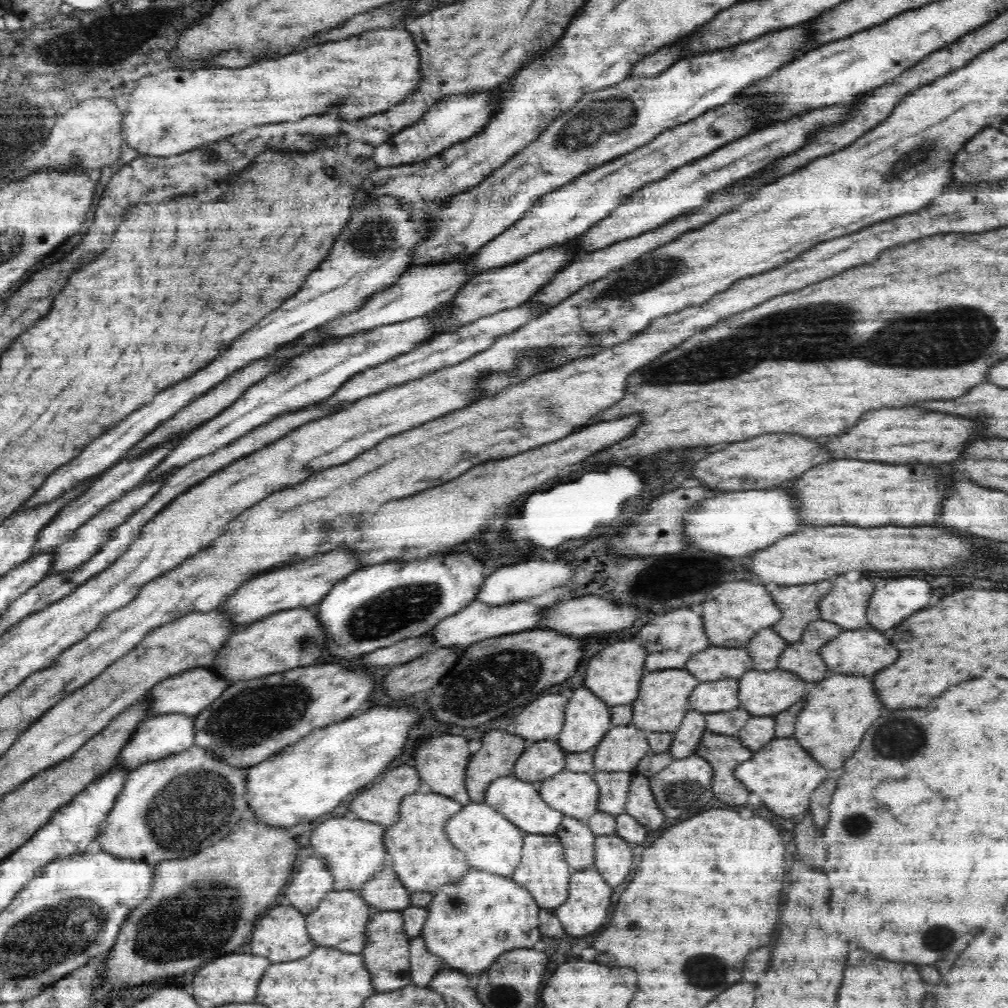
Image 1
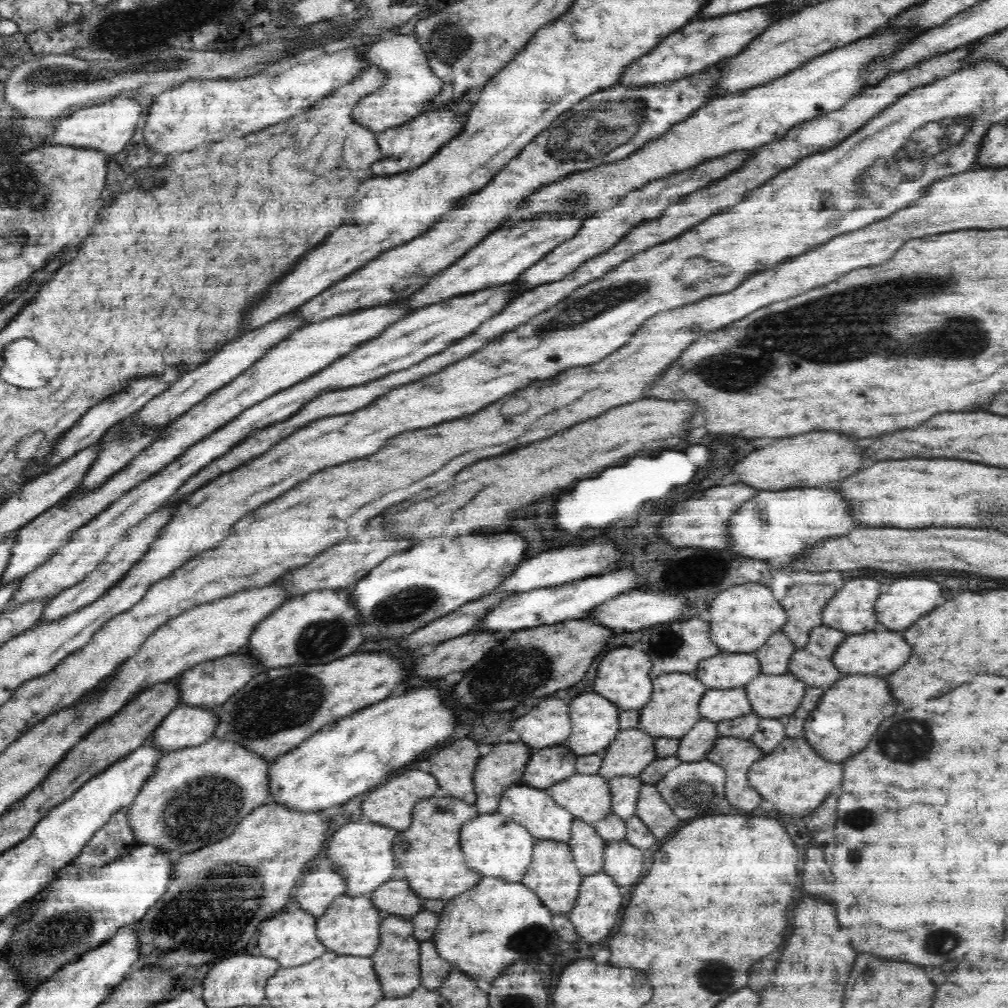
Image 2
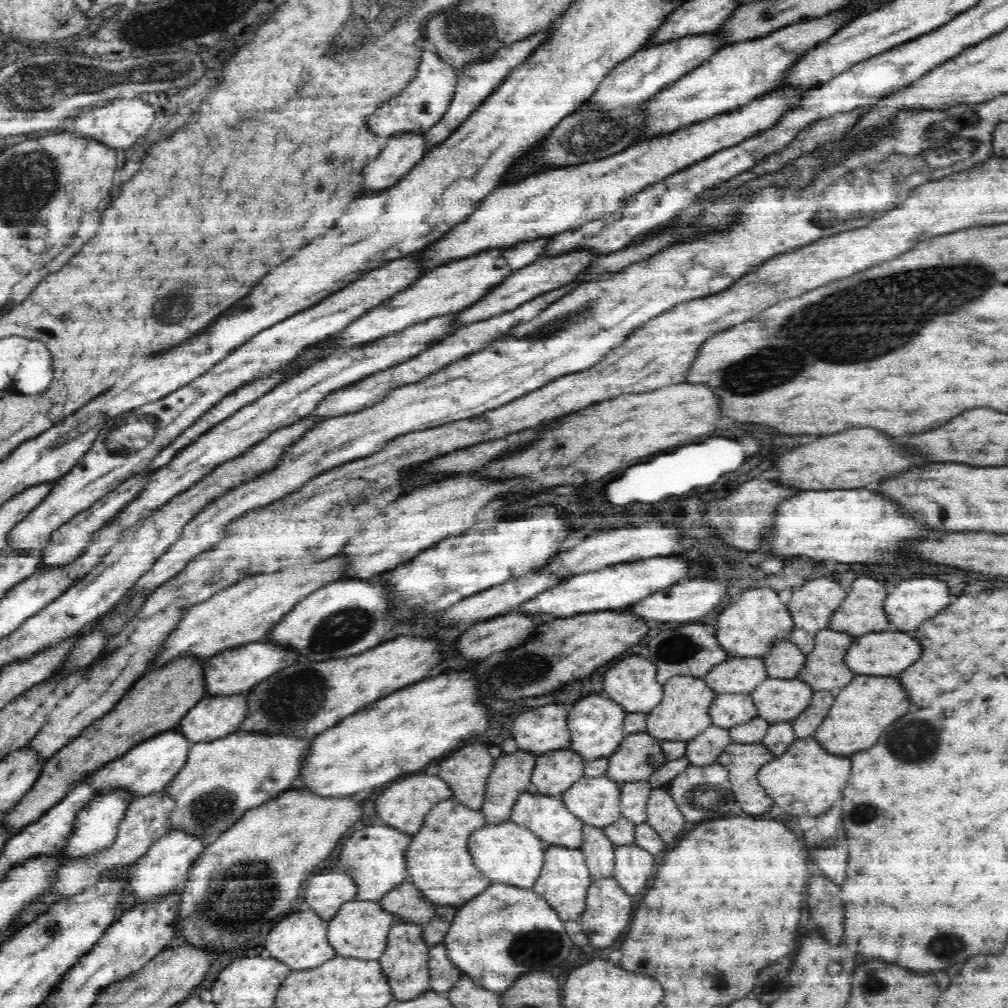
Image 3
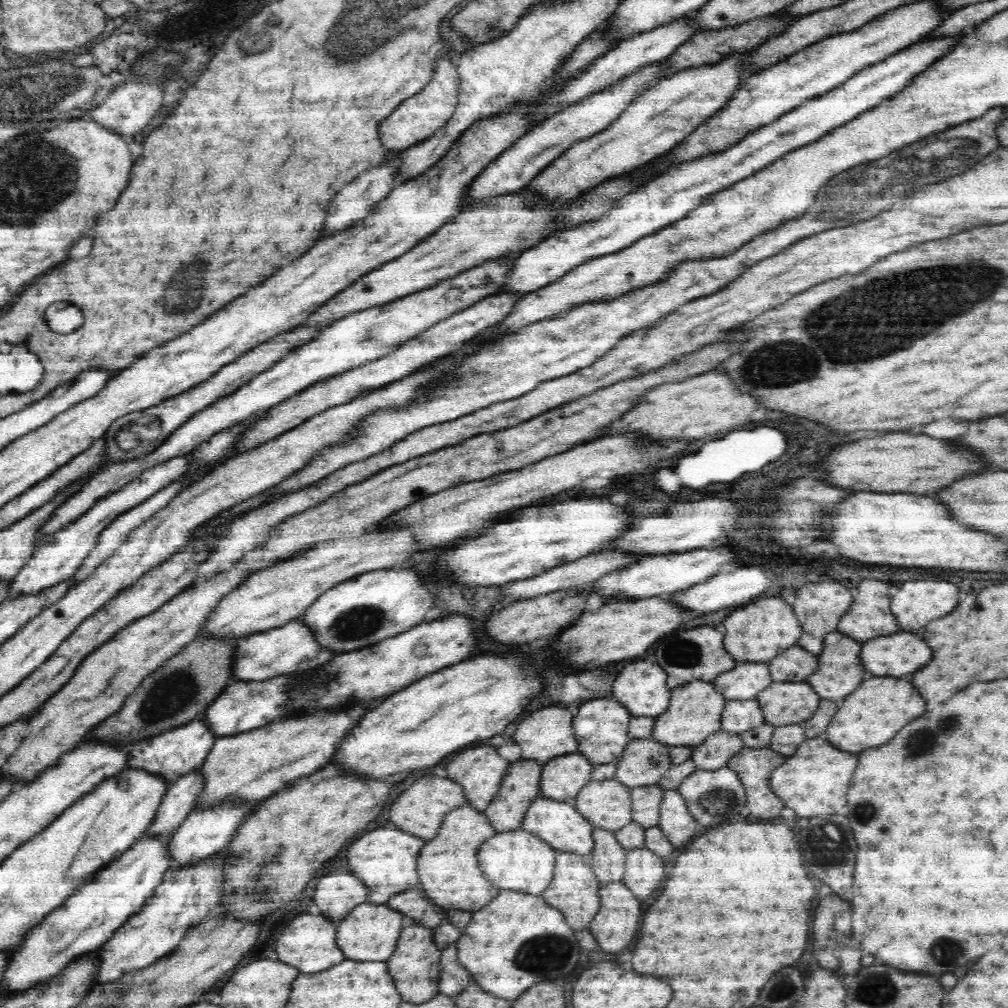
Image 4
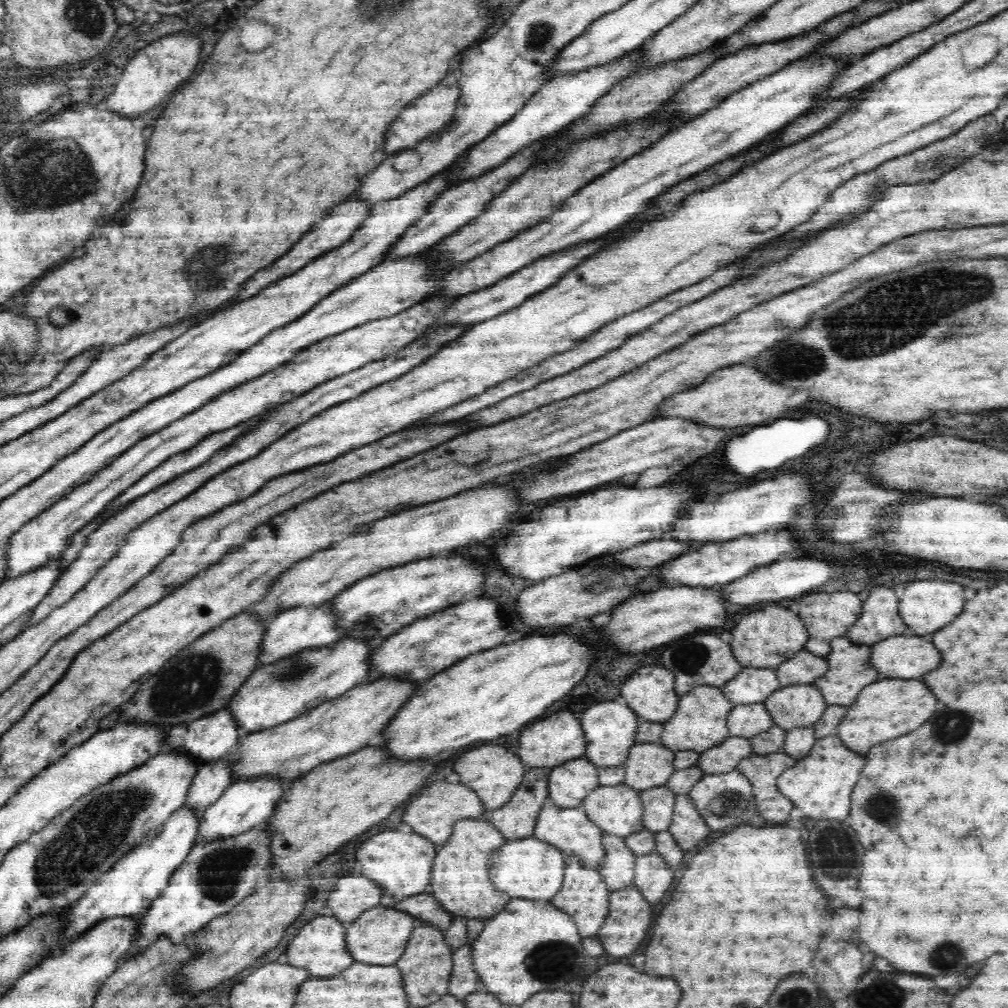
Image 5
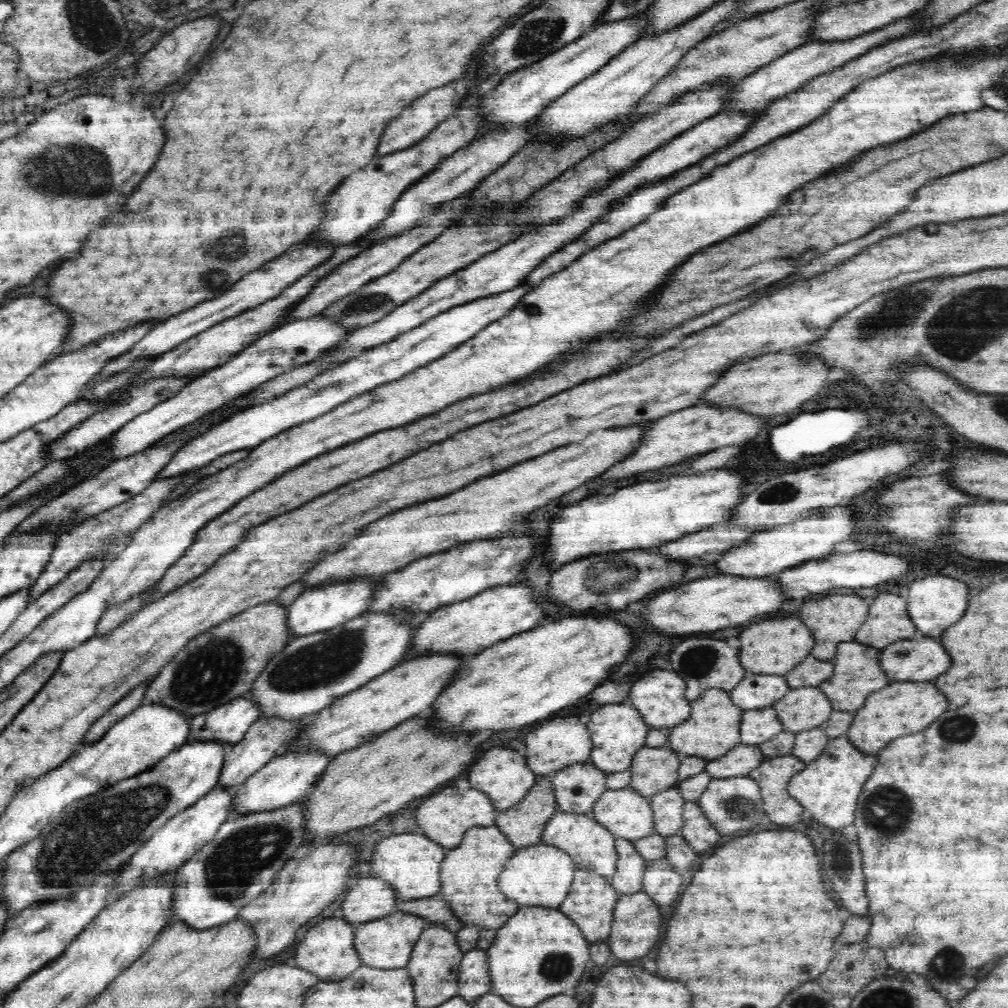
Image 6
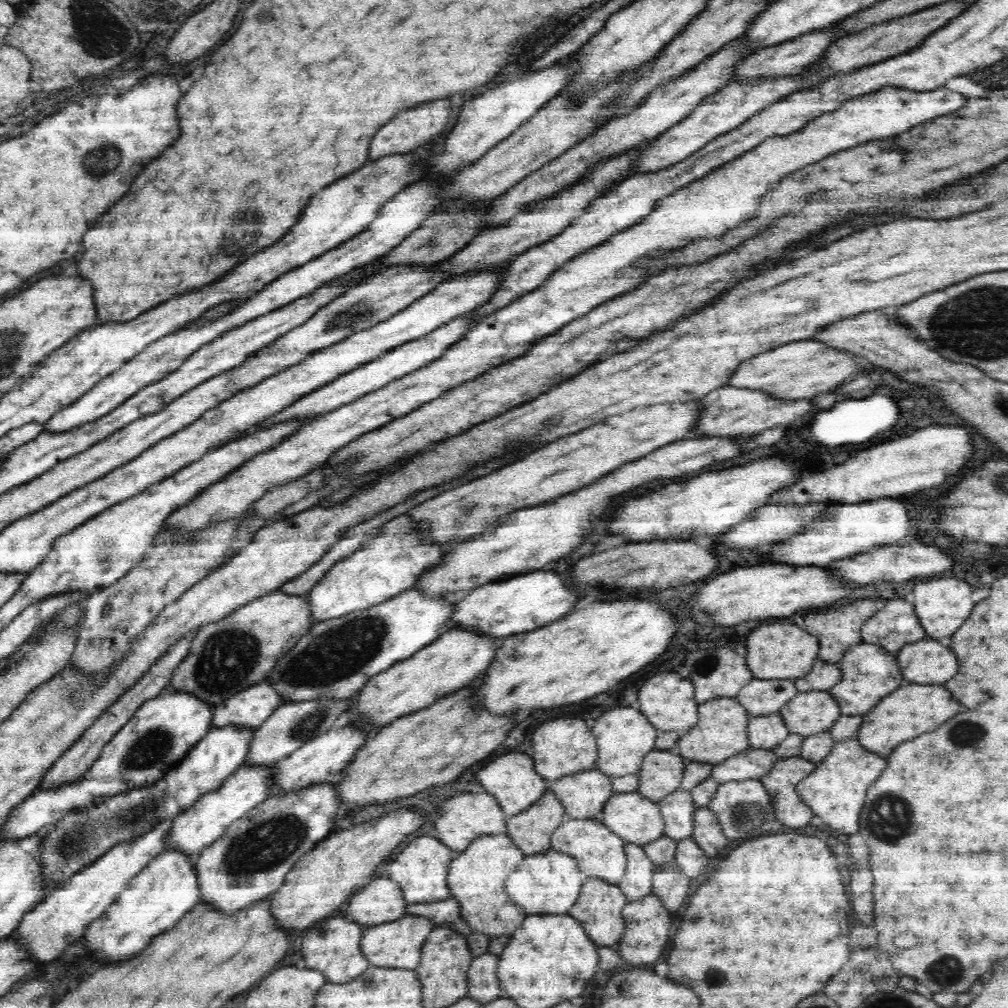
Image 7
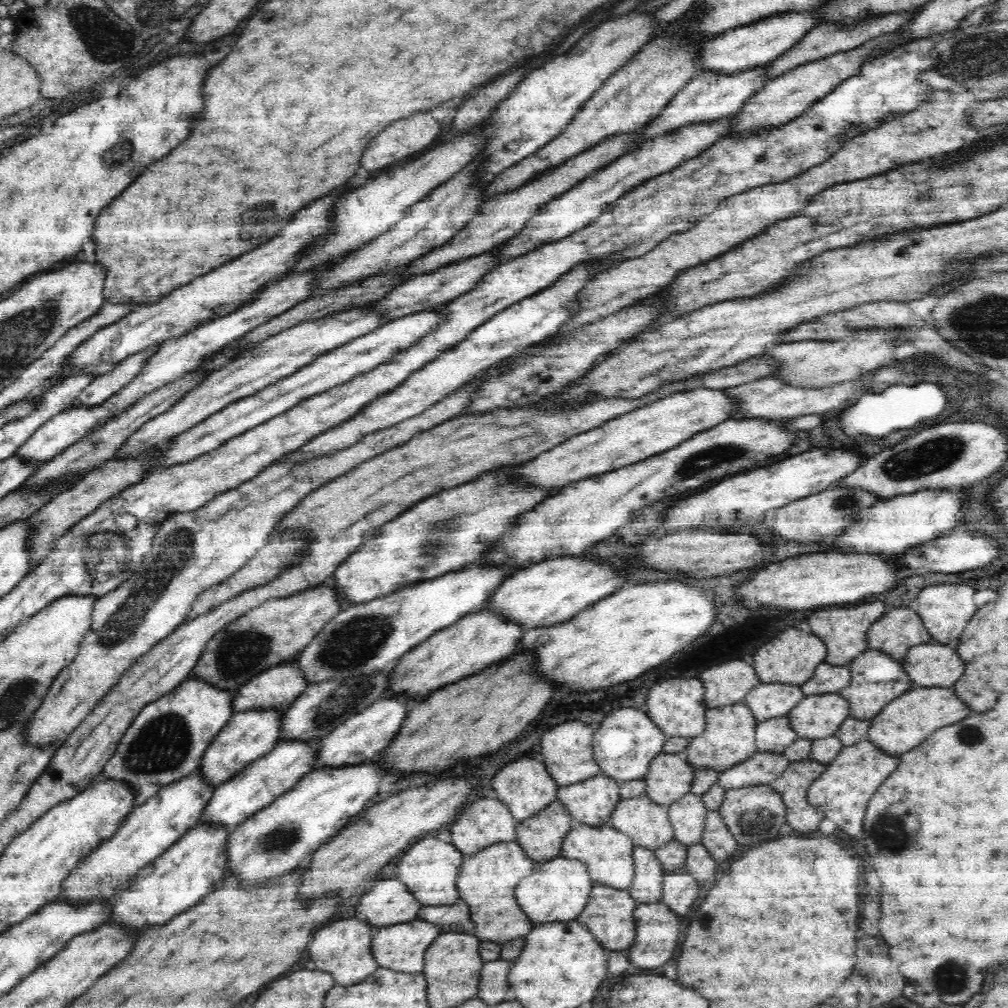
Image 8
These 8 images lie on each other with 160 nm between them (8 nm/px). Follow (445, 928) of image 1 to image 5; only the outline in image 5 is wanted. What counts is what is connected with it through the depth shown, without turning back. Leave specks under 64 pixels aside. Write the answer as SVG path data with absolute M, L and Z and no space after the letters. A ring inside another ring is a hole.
M514 897L507 901L502 912L487 918L482 932L468 947L471 964L478 973L483 990L494 994L504 1004L521 1005L530 996L534 996L534 992L544 992L550 988L564 990L572 982L586 958L584 948L580 944L581 940L582 936L574 919L564 911L558 910L549 901Z

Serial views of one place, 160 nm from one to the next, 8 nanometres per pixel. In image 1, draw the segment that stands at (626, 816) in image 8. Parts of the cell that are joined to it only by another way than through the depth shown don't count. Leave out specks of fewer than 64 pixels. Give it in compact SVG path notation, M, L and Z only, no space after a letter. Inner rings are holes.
M564 770L547 777L537 784L539 796L548 806L565 816L586 820L598 808L598 783L590 772L579 773Z

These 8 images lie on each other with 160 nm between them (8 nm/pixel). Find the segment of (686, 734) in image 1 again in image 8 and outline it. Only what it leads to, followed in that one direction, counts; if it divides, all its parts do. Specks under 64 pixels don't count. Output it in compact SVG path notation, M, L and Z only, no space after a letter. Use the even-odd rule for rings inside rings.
M757 751L754 756L747 757L746 760L720 772L717 784L726 790L766 784L778 777L789 762L783 754Z

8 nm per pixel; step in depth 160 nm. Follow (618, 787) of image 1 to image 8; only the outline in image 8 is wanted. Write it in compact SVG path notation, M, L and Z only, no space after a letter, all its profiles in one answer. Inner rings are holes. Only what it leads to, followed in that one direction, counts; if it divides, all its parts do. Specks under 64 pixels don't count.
M691 793L669 804L668 818L674 838L687 846L700 843L708 811L702 797Z

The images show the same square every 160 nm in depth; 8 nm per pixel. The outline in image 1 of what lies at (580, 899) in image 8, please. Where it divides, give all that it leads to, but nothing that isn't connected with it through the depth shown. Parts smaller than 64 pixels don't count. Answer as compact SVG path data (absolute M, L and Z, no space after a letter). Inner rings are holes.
M471 801L463 805L446 822L446 835L450 842L466 855L472 869L481 869L506 878L511 878L522 854L525 835L522 829L512 824L502 813L494 810L488 803Z

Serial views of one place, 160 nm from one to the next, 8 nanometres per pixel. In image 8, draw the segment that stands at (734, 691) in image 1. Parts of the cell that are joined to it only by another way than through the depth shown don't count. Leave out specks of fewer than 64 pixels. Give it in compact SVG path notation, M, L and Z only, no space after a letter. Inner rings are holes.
M786 715L759 721L755 725L755 739L760 752L776 752L782 755L798 738L798 733L790 726Z

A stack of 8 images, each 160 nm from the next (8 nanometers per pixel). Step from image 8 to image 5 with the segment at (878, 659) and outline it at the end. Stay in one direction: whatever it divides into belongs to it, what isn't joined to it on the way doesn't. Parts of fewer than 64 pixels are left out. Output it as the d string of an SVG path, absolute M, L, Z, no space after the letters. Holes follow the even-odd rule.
M847 636L835 637L830 642L830 652L827 653L827 671L822 677L814 680L814 686L824 695L826 705L840 705L848 708L858 696L858 692L878 680L878 672L870 664L870 647L865 644L854 643Z

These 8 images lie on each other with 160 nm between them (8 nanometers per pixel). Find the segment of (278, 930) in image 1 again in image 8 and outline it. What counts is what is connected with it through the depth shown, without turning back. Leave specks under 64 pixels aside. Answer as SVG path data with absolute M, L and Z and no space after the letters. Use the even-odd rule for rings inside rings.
M338 920L320 932L314 934L310 942L310 956L318 970L330 972L334 977L336 985L351 986L366 980L372 972L378 970L379 964L370 952L371 937L374 927L360 920Z

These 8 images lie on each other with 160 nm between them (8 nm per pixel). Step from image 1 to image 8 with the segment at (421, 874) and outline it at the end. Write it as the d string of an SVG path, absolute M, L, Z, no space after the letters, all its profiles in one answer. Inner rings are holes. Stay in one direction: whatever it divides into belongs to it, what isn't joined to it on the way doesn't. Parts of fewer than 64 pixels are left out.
M516 840L499 841L463 857L455 882L458 882L458 892L470 909L475 935L479 939L496 942L499 945L507 942L506 916L516 908L521 909L514 896L515 885L518 884L518 880L522 880L522 877L531 872L534 864L535 861L523 851Z

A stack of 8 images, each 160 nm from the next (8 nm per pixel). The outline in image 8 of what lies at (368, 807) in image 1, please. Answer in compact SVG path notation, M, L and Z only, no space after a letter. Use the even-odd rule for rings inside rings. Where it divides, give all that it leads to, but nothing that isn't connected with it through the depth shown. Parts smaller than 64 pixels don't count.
M482 797L470 804L452 826L452 845L465 855L478 852L499 841L514 841L518 821L498 799Z

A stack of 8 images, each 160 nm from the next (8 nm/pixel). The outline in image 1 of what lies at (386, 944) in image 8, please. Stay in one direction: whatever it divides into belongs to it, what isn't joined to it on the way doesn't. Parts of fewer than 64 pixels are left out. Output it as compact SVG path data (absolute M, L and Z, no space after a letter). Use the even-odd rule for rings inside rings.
M332 890L306 914L306 930L317 946L335 947L340 952L361 954L363 945L366 944L365 925L370 918L370 905L358 891Z

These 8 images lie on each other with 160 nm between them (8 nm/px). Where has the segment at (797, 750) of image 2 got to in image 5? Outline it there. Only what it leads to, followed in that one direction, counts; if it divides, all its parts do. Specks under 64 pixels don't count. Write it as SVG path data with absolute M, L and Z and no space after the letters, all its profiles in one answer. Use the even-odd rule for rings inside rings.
M837 734L825 736L815 741L805 757L780 774L777 787L808 820L844 820L850 812L852 788L858 782L864 764L866 758L846 747Z

